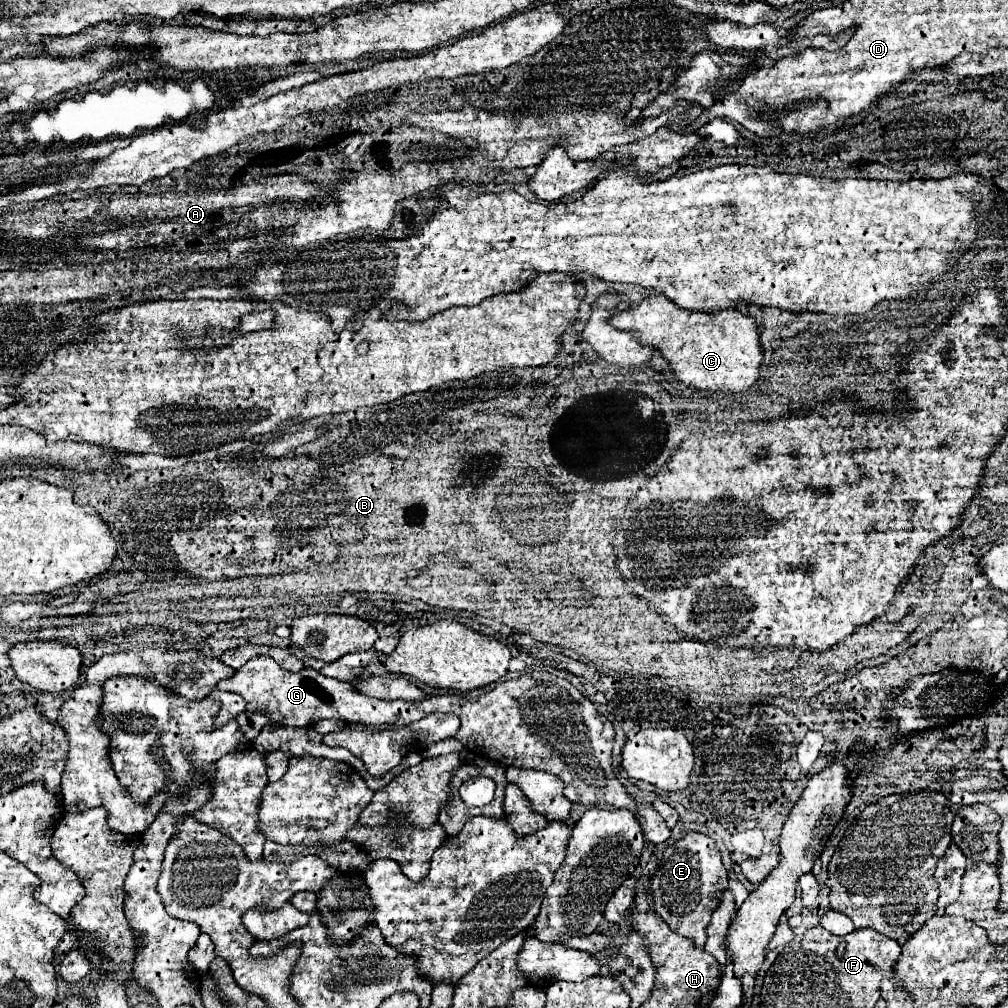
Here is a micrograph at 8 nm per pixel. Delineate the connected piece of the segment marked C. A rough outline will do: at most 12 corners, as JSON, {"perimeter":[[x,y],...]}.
{"perimeter":[[652,293],[612,325],[692,389],[742,393],[764,351],[754,317]]}

